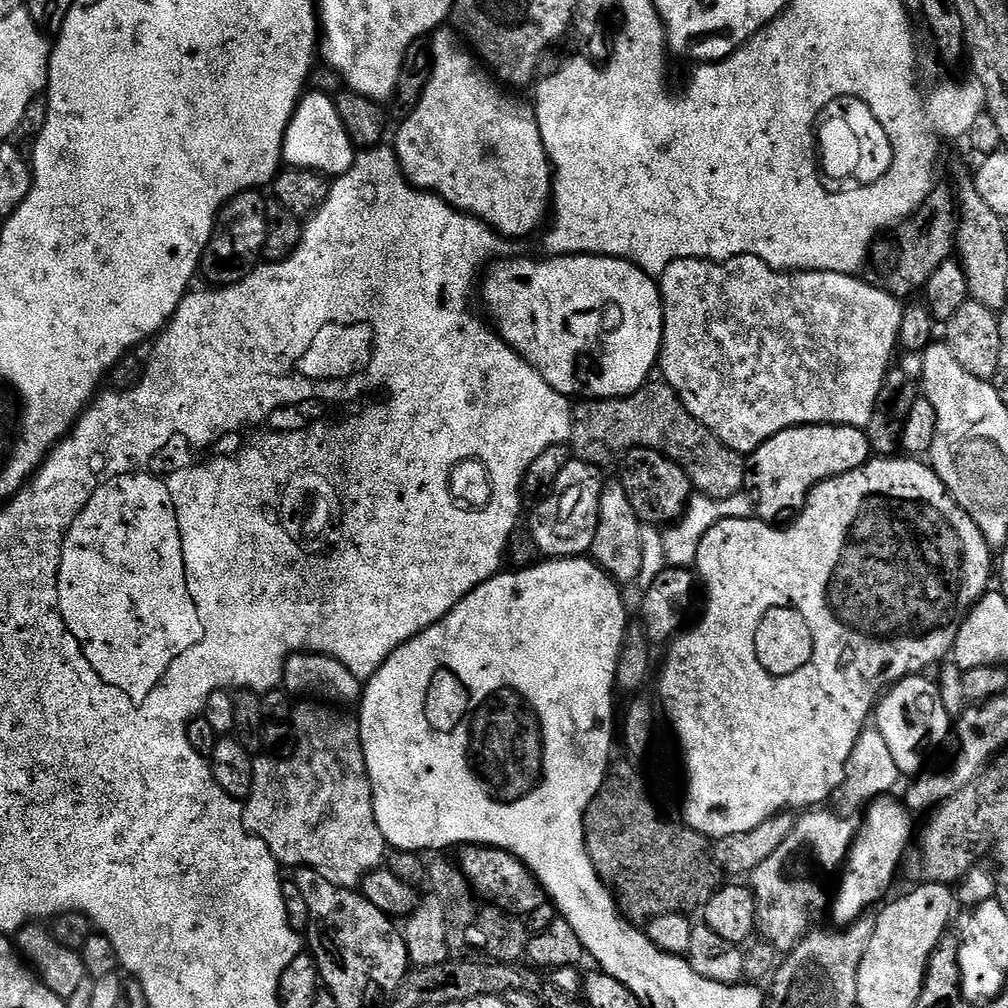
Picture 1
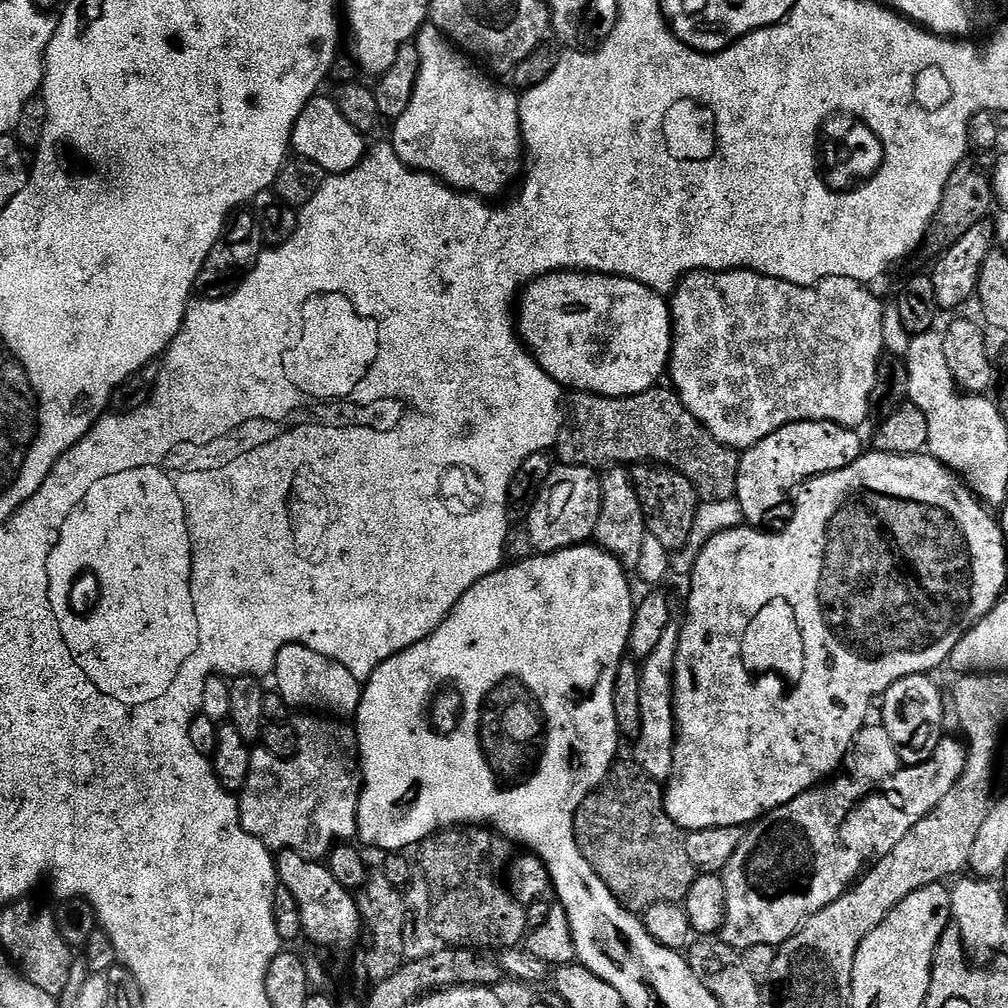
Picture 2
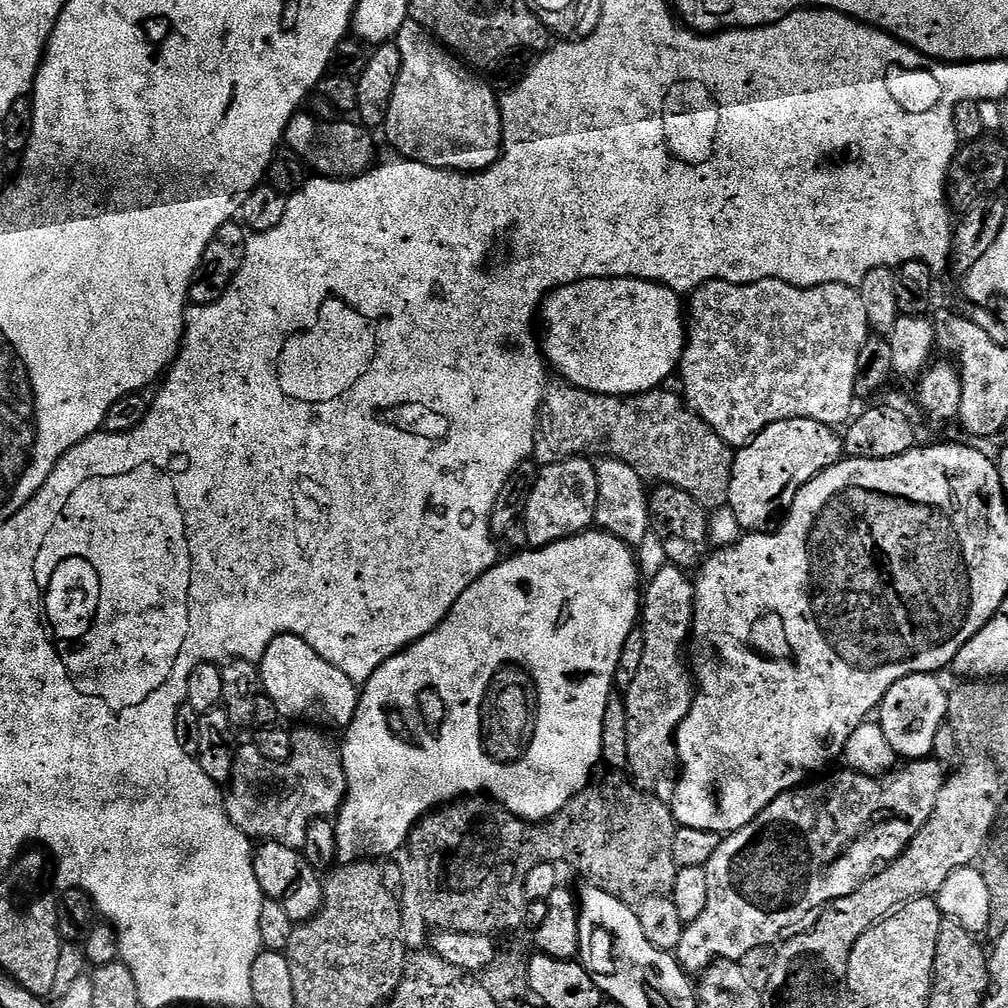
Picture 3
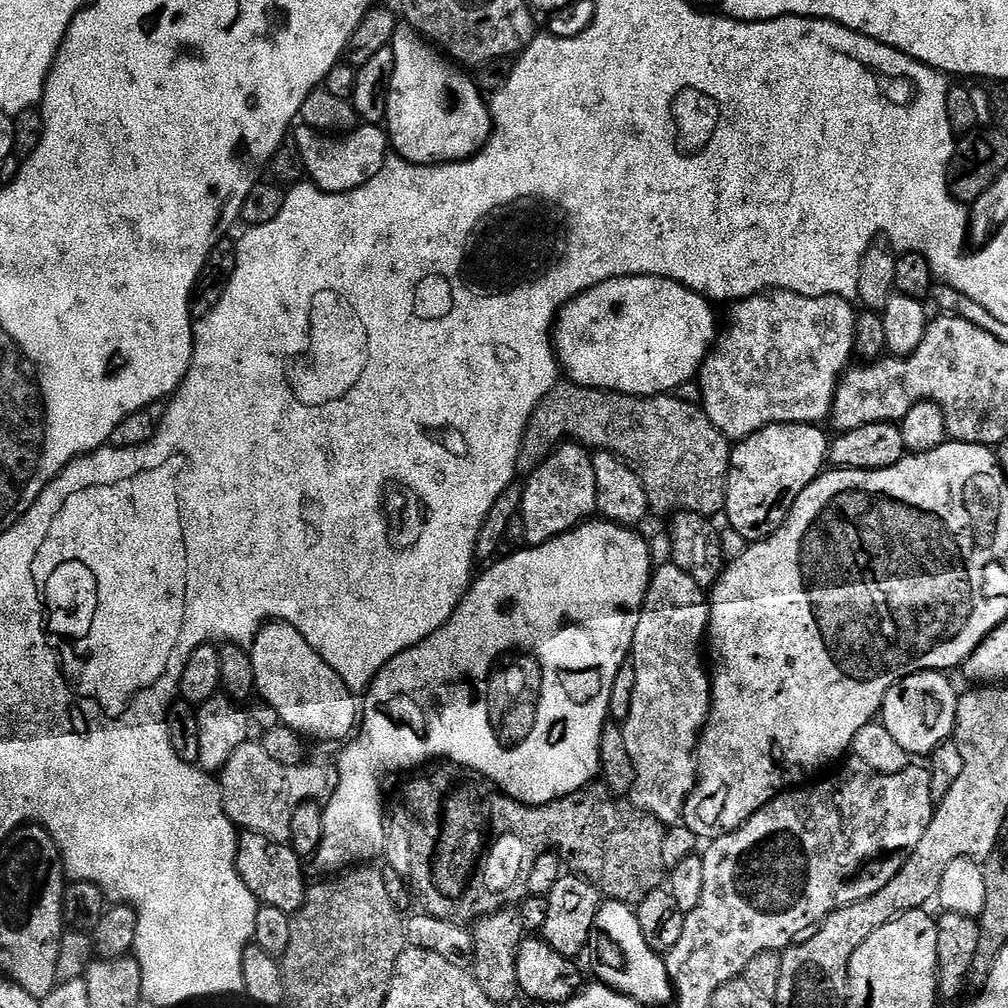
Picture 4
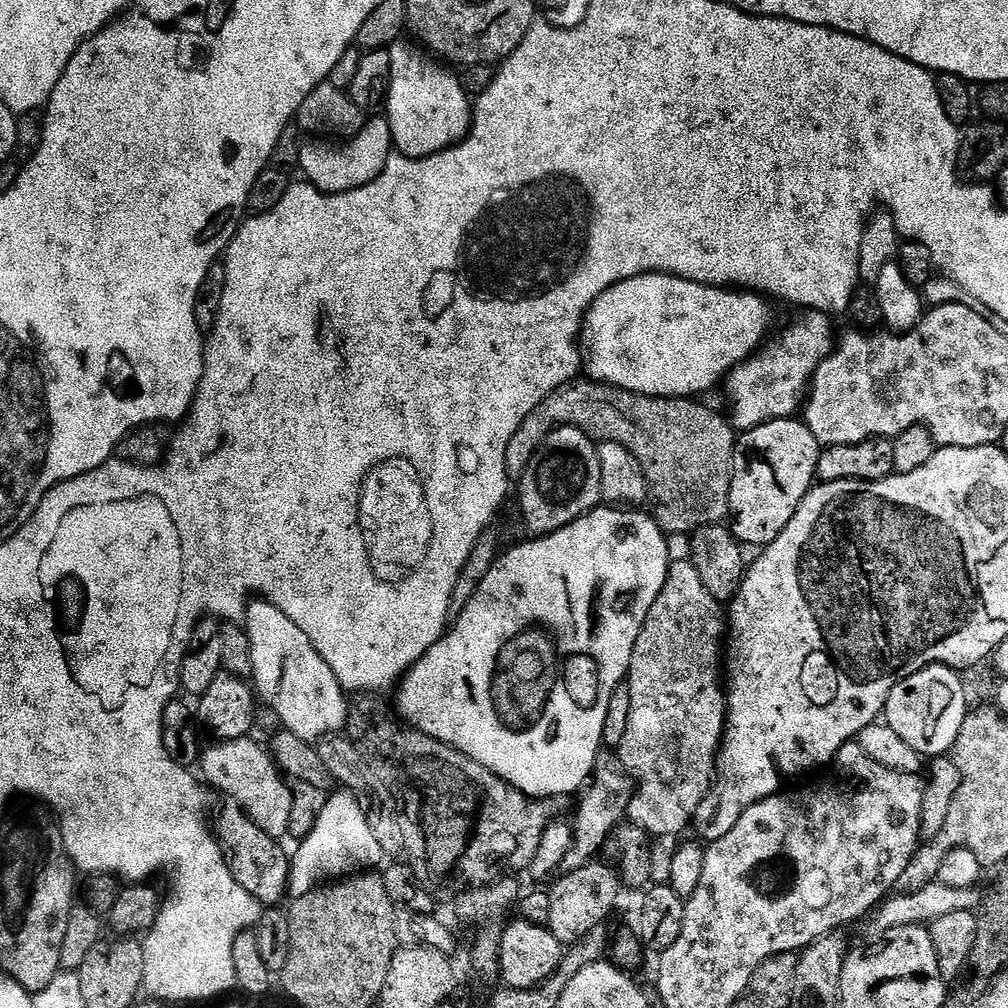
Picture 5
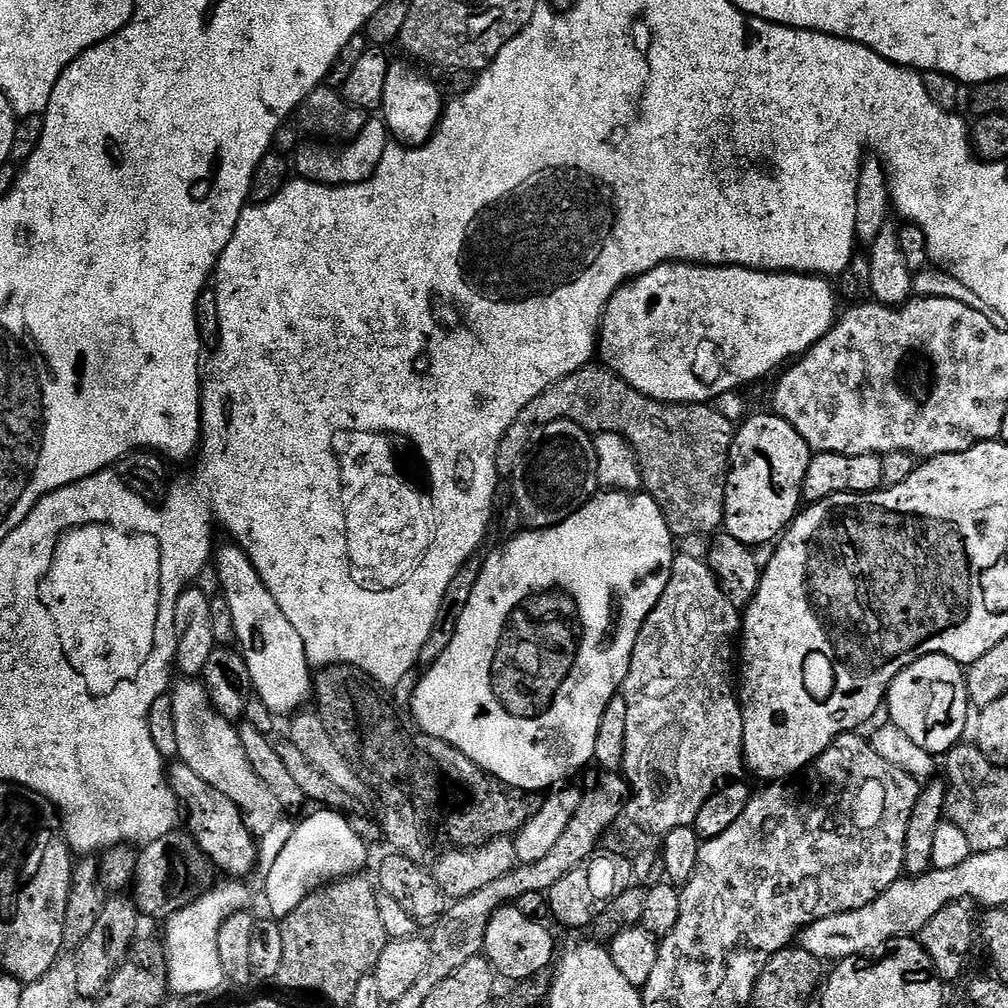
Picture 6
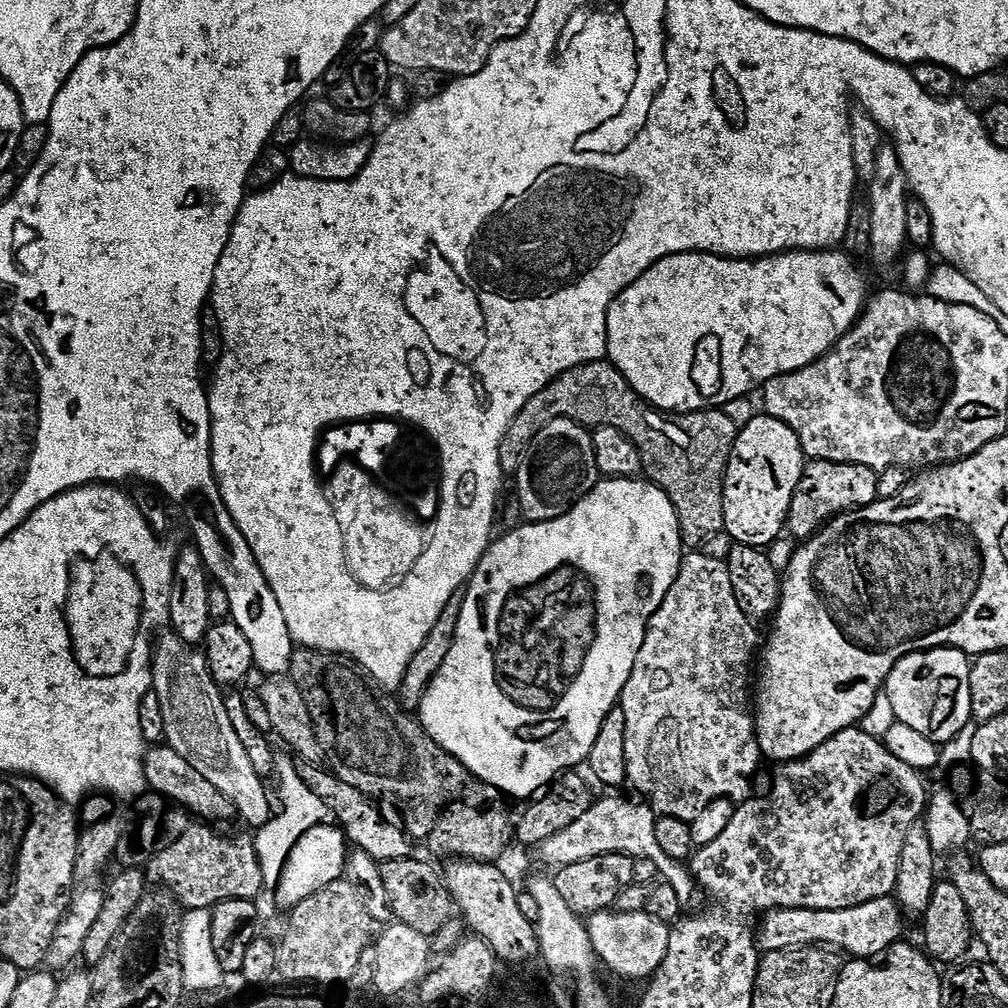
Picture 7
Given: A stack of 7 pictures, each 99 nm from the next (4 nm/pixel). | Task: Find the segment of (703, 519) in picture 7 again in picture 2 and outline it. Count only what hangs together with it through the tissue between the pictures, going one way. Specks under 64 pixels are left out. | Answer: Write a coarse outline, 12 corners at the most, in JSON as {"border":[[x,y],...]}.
{"border":[[668,386],[576,392],[559,463],[592,452],[673,468],[701,501],[736,494],[728,448]]}

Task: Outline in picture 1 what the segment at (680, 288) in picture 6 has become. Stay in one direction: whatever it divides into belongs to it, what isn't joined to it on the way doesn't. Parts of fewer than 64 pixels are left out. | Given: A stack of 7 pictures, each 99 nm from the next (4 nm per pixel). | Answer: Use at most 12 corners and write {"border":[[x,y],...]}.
{"border":[[613,256],[501,259],[487,315],[555,392],[660,359],[659,283]]}

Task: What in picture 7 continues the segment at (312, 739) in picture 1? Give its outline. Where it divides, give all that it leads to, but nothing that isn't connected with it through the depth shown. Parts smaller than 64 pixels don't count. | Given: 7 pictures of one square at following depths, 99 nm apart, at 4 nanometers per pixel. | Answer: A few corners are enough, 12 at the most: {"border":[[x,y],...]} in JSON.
{"border":[[174,634],[155,641],[152,687],[167,747],[218,786],[239,819],[273,817],[212,677]]}

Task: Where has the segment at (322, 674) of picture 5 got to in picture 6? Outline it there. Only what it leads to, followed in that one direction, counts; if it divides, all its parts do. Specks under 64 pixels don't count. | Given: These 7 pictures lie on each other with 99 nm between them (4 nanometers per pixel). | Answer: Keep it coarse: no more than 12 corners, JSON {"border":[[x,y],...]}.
{"border":[[214,552],[257,697],[295,713],[314,668],[252,559]]}

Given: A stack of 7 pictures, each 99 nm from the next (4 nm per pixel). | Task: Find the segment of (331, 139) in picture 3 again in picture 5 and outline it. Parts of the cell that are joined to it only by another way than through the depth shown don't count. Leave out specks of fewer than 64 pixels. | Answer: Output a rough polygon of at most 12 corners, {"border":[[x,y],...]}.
{"border":[[376,114],[351,140],[308,138],[299,171],[319,192],[349,192],[394,154]]}

